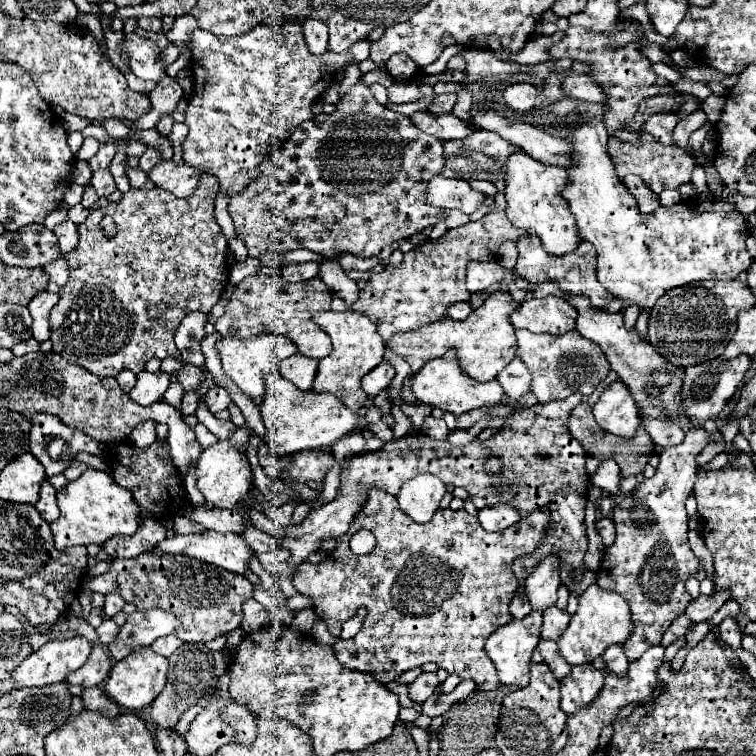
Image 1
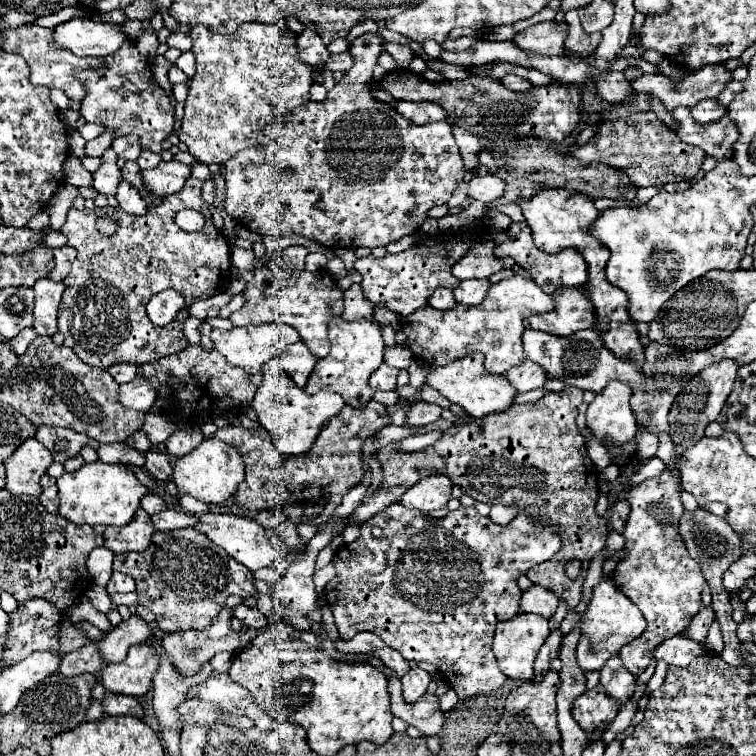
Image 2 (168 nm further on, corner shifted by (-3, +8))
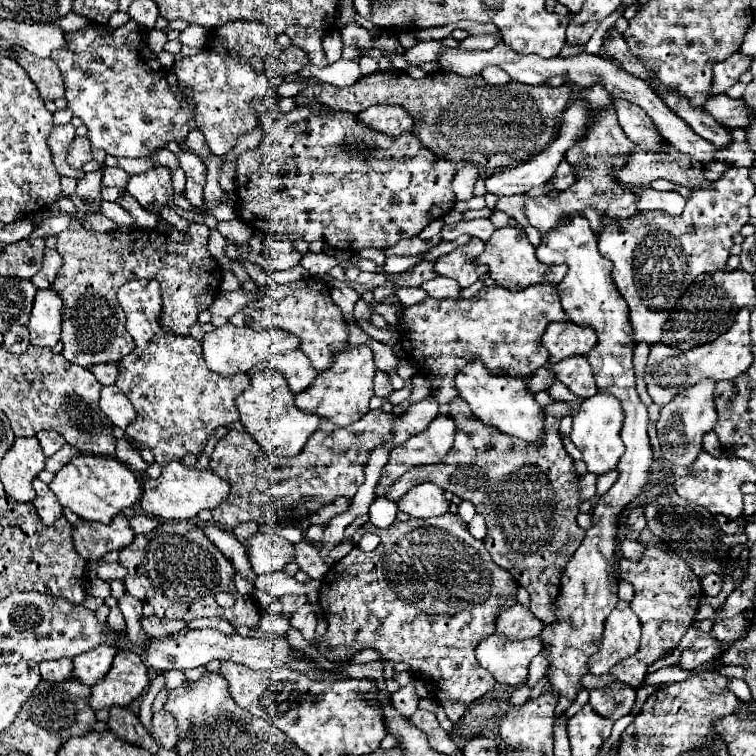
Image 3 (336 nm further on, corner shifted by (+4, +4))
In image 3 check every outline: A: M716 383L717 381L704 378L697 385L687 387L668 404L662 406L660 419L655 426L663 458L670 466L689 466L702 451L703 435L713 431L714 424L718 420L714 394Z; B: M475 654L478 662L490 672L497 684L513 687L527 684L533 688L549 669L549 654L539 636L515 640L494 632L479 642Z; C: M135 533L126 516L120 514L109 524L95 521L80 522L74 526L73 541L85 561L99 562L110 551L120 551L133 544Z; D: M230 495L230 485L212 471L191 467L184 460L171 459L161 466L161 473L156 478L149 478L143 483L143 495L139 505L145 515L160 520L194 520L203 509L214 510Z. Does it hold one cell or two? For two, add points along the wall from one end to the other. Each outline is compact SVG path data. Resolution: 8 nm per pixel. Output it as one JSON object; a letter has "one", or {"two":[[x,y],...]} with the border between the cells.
{"A":"one","B":{"two":[[543,648],[528,665],[526,683]]},"C":"one","D":"one"}

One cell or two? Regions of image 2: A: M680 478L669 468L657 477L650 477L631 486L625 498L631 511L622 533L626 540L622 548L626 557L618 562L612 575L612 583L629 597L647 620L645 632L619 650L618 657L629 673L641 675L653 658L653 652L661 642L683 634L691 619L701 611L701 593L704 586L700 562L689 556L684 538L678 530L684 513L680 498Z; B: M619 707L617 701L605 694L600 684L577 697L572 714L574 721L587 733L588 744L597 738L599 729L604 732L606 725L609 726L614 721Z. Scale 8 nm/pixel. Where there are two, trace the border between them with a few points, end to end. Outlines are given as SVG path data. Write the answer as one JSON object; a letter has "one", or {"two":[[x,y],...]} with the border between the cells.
{"A":"one","B":"one"}

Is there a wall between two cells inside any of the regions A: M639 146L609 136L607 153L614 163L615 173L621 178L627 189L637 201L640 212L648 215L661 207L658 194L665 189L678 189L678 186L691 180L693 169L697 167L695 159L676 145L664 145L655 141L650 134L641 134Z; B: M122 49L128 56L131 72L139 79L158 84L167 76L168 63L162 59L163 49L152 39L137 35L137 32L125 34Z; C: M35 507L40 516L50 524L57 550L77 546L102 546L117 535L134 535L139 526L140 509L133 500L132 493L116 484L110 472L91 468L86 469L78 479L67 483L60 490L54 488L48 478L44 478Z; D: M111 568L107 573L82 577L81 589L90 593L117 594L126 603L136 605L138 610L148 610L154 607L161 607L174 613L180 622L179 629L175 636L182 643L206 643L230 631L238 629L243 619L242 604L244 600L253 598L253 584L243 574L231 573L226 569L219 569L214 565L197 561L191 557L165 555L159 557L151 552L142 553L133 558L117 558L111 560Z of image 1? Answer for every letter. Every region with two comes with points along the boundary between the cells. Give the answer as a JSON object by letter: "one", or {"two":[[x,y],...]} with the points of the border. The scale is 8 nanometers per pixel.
{"A":{"two":[[621,178],[630,173],[636,174],[657,195]]},"B":"one","C":{"two":[[57,490],[55,502],[59,514],[49,523]]},"D":"one"}

